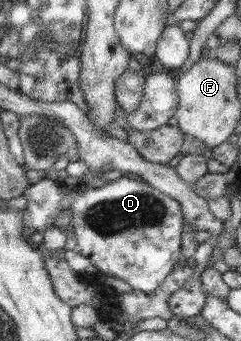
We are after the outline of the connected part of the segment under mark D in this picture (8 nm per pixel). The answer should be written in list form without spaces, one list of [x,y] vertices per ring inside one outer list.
[[[121,176],[100,188],[84,188],[72,198],[69,208],[69,230],[76,241],[75,250],[89,259],[97,269],[97,275],[112,276],[127,282],[133,290],[153,291],[177,264],[181,251],[183,214],[176,200],[152,189],[144,181],[138,182]]]

